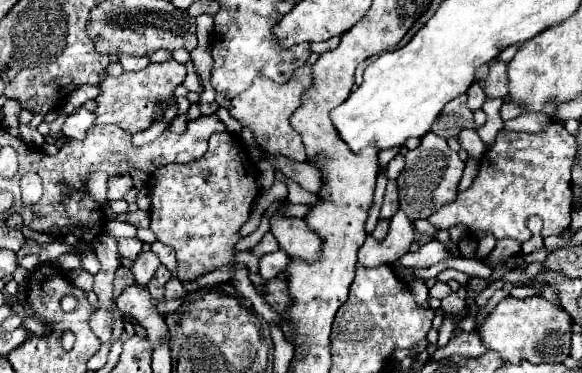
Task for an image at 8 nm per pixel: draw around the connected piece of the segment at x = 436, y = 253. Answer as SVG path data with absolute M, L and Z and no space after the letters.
M430 240L424 246L420 246L418 252L404 254L400 264L410 266L410 268L430 268L448 256L450 256L450 252L444 244L440 244L438 240Z

